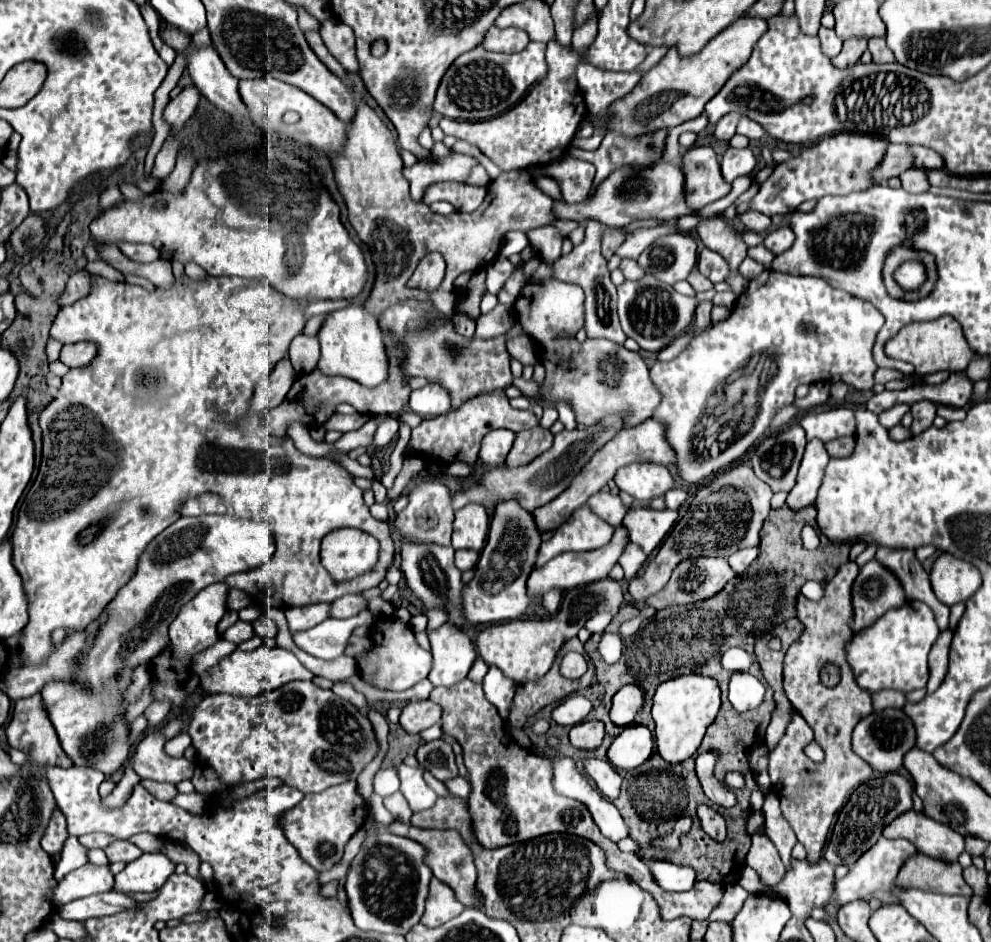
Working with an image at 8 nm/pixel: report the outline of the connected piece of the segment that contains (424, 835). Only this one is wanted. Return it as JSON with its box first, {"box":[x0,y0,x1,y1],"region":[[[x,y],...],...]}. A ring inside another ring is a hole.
{"box":[389,821,481,907],"region":[[[395,821],[391,827],[389,827],[391,833],[395,835],[401,835],[401,837],[407,837],[407,839],[415,839],[417,843],[423,843],[425,851],[427,851],[427,865],[431,867],[431,873],[441,879],[443,883],[447,883],[457,899],[465,905],[465,907],[481,907],[481,899],[477,897],[477,887],[475,887],[475,879],[477,879],[477,871],[475,871],[475,865],[473,865],[473,857],[471,857],[471,851],[469,847],[463,843],[461,835],[457,831],[433,831],[433,829],[417,829],[413,825],[405,825],[405,823],[399,823]]]}

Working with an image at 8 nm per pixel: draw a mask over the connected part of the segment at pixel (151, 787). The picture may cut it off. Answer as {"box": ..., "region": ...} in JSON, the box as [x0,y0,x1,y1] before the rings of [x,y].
{"box":[141,779,179,801],"region":[[[145,779],[145,781],[141,781],[141,785],[147,787],[147,791],[151,791],[151,795],[155,795],[161,801],[173,801],[175,795],[179,793],[177,785],[173,785],[173,783],[155,783],[153,779]]]}

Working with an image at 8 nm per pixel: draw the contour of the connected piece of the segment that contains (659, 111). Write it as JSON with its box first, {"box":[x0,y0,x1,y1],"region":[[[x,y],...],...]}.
{"box":[611,17,767,135],"region":[[[741,17],[715,39],[711,39],[699,53],[681,57],[677,49],[669,53],[647,73],[643,73],[641,83],[631,95],[619,99],[611,111],[611,131],[621,131],[625,135],[643,135],[657,131],[665,125],[680,125],[701,115],[705,104],[721,89],[723,83],[751,57],[755,43],[767,31],[767,21],[761,17]]]}

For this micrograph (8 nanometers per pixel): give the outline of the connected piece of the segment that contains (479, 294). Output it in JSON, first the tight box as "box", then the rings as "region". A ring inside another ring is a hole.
{"box":[463,269,487,319],"region":[[[479,269],[479,271],[473,273],[473,277],[471,277],[469,285],[467,285],[467,303],[465,303],[463,313],[467,313],[473,319],[477,319],[481,315],[479,305],[481,305],[481,299],[483,299],[485,293],[487,293],[487,287],[485,287],[485,269]]]}

